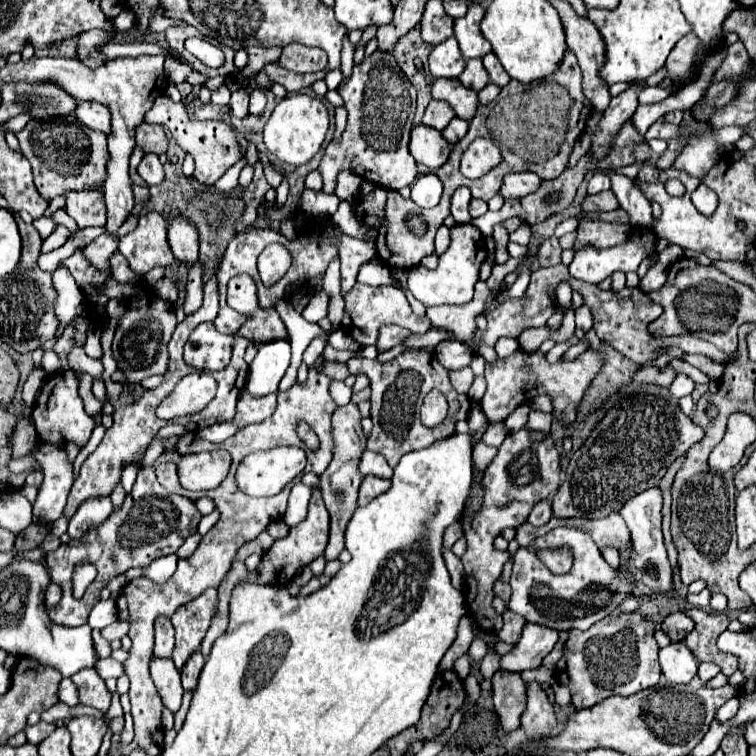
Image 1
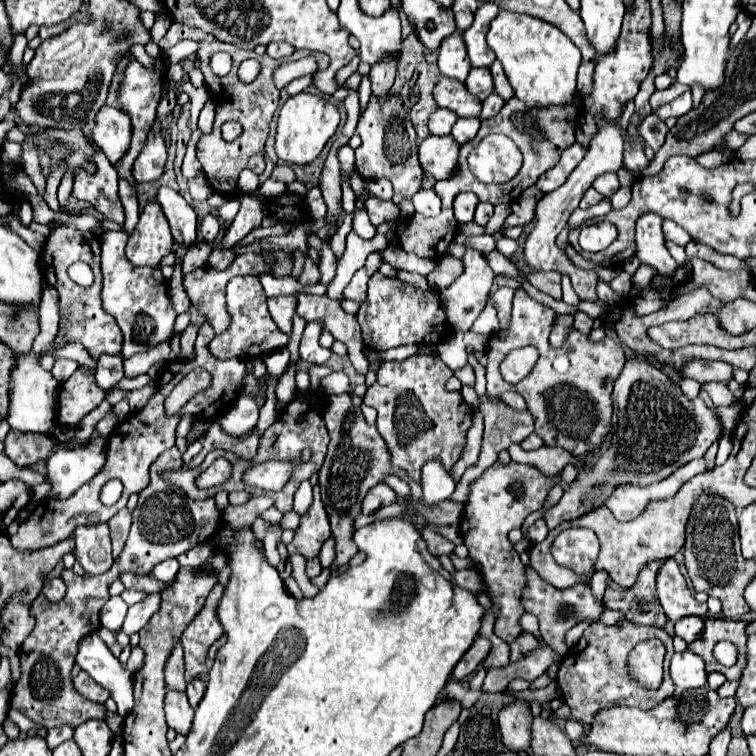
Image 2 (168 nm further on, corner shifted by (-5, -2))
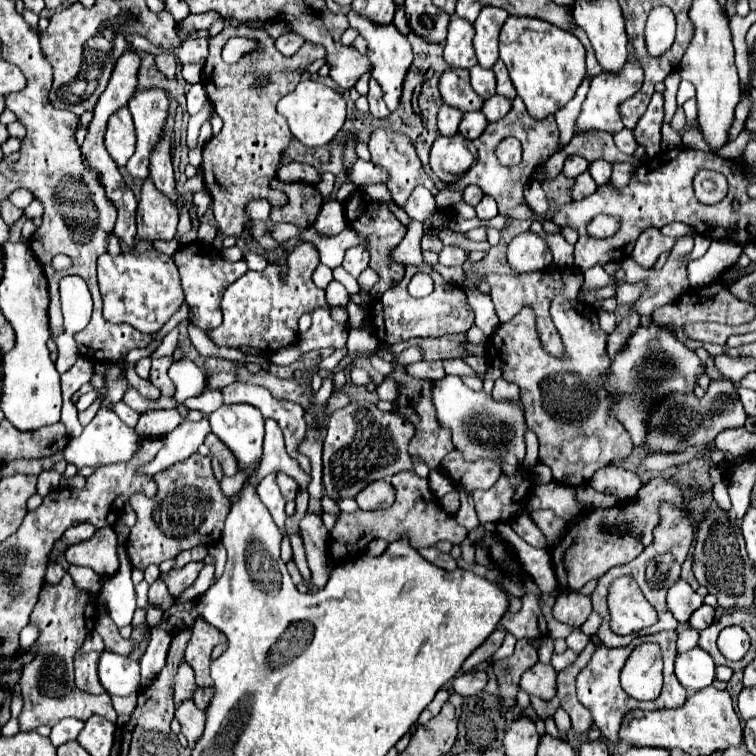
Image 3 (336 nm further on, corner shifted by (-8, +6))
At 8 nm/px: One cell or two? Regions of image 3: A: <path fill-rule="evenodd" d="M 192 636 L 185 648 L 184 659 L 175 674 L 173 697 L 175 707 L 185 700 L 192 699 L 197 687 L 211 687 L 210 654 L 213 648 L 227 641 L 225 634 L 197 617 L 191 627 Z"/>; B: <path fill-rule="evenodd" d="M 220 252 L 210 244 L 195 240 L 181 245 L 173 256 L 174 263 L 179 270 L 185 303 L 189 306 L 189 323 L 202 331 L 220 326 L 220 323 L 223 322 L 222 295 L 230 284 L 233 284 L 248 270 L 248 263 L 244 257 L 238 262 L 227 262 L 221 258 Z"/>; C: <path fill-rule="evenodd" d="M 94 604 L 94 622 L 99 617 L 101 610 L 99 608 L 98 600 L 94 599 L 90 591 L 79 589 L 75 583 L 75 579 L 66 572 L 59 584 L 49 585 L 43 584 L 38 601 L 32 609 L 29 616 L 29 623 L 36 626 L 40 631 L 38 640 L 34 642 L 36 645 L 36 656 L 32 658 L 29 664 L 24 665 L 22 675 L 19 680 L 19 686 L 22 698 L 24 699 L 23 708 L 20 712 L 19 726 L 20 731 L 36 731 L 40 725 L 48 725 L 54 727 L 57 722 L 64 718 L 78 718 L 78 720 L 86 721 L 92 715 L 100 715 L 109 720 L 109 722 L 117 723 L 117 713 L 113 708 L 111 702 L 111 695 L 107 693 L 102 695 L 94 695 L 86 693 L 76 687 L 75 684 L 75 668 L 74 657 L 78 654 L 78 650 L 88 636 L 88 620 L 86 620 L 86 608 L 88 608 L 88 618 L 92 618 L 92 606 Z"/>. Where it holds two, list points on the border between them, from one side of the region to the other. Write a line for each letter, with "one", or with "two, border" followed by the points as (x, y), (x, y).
A: two, border (183, 660), (193, 671), (194, 681), (197, 686)
B: one
C: one

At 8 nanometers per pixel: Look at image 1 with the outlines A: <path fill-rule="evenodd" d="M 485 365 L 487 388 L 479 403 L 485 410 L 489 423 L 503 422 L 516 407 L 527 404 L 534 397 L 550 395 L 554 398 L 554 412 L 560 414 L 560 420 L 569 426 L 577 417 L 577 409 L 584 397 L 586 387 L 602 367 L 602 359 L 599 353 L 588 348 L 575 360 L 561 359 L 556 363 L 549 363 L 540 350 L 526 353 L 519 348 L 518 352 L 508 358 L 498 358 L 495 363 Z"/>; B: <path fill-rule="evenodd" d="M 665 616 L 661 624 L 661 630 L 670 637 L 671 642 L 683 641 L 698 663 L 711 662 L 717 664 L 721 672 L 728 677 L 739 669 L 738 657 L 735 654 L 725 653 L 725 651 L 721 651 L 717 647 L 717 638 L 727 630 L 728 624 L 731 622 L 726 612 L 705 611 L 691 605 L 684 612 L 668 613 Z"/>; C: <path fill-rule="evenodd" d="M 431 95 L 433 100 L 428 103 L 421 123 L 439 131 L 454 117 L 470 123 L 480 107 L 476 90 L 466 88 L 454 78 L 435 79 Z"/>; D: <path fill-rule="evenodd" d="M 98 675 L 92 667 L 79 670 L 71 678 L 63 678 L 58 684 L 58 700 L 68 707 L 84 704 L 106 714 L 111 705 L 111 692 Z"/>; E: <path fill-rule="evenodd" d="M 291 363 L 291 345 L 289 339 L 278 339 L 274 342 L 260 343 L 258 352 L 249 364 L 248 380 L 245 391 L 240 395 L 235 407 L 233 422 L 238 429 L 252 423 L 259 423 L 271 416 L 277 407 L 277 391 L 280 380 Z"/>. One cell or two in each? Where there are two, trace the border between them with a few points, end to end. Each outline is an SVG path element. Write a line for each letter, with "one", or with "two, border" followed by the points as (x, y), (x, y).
A: one
B: two, border (683, 613), (694, 625), (683, 638), (683, 641)
C: two, border (433, 99), (445, 101), (453, 109), (456, 116)
D: two, border (71, 678), (77, 689), (79, 703)
E: two, border (245, 391), (253, 395), (263, 395), (271, 391), (276, 392)

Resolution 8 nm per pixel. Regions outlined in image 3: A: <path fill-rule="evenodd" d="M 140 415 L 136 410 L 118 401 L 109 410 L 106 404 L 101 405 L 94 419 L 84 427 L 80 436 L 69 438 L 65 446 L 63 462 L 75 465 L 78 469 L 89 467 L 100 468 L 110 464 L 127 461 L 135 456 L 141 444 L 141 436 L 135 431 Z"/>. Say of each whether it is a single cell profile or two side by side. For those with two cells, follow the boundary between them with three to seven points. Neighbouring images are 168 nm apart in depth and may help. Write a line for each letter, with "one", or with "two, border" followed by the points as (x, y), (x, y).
A: two, border (111, 410), (127, 425), (134, 428)

